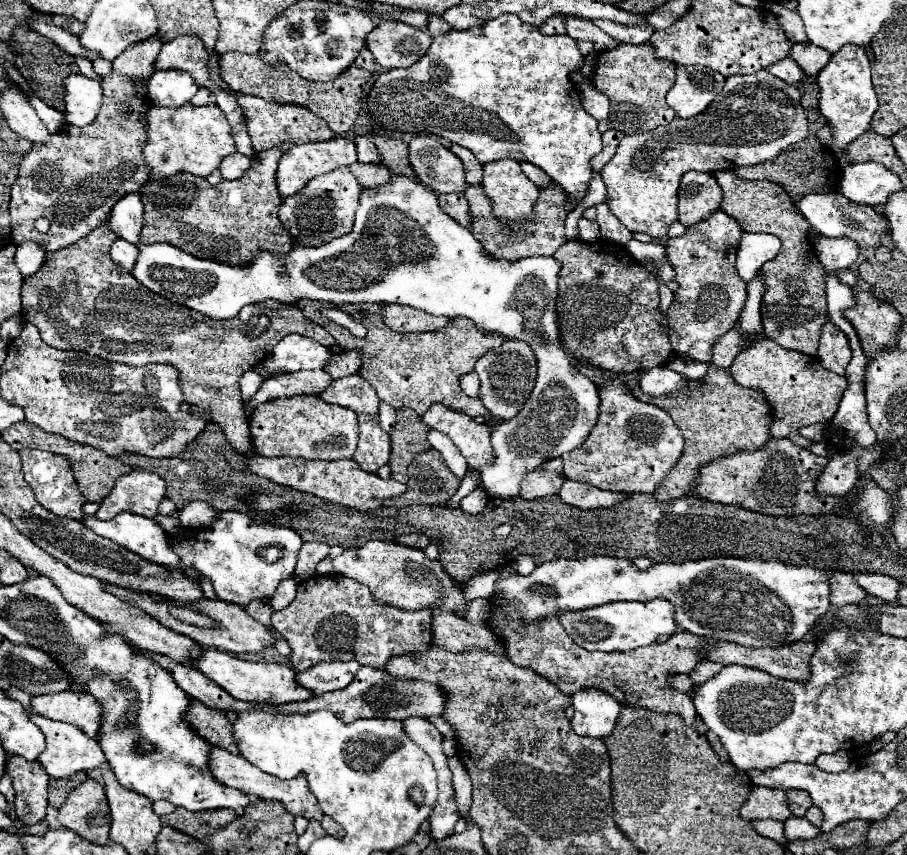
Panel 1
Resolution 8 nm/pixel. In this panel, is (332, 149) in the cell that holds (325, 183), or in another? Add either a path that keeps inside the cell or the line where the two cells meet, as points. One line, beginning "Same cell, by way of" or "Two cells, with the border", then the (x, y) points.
Two cells, with the border (283, 201), (291, 199), (292, 196), (299, 195), (312, 178), (336, 170), (336, 168), (349, 167)

